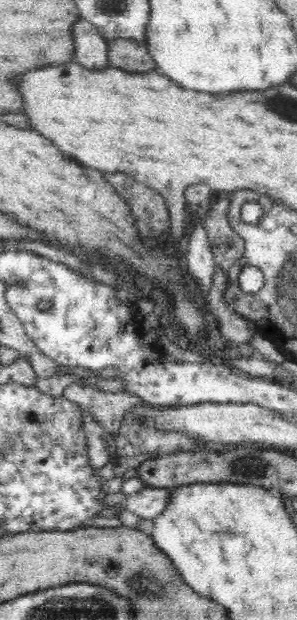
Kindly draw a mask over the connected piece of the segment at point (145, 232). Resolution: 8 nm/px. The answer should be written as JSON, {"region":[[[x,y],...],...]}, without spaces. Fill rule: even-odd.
{"region":[[[105,173],[105,180],[129,205],[135,227],[143,241],[169,230],[170,213],[165,198],[125,173]]]}

